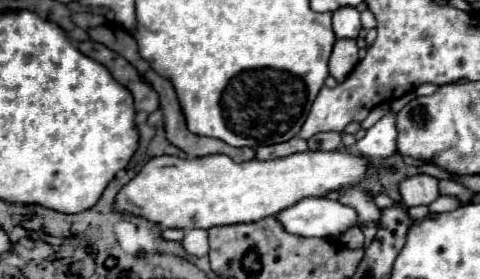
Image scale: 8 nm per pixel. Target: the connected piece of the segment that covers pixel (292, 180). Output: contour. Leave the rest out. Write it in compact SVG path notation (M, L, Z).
M304 151L294 153L274 161L246 161L234 163L226 155L206 155L196 159L182 159L172 155L162 155L150 159L140 173L136 173L114 197L112 209L116 213L130 213L136 217L144 217L150 223L156 223L164 229L210 229L216 225L232 225L232 223L252 223L260 221L268 215L276 215L282 209L298 203L306 197L322 197L328 191L340 191L344 187L356 185L366 173L368 161L358 153L344 151Z

